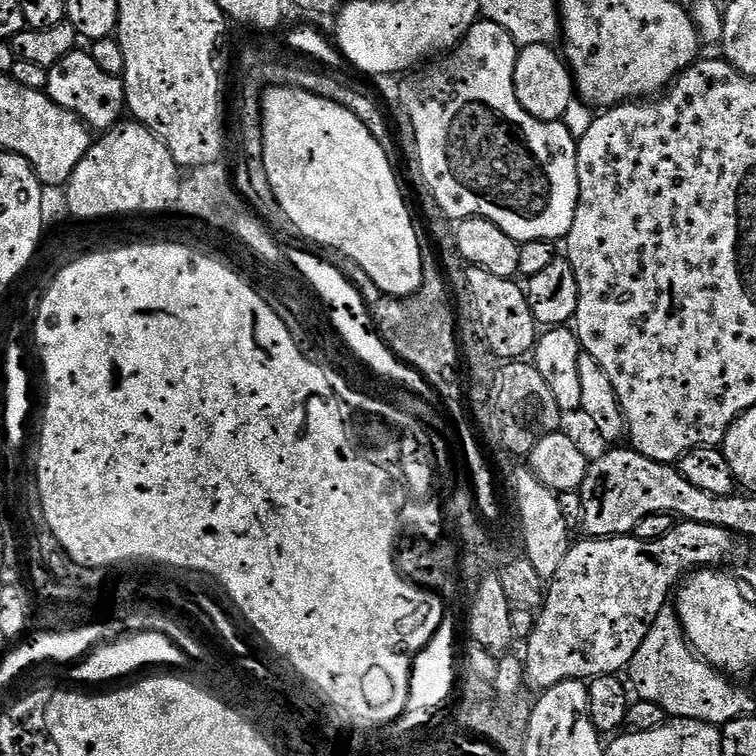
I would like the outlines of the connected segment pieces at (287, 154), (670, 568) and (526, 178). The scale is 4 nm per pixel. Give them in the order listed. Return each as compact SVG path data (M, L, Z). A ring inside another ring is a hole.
M272 86L263 93L262 107L260 109L260 118L263 120L262 127L262 154L266 168L266 175L269 178L271 188L271 199L276 199L278 207L284 211L284 216L305 236L308 240L313 240L319 247L324 250L341 252L346 254L370 278L378 285L387 296L413 296L420 289L424 281L424 248L420 244L420 236L416 233L416 228L412 225L412 216L408 213L408 204L404 201L404 196L400 193L400 184L396 181L396 172L392 169L392 164L388 161L389 149L376 141L374 134L370 132L366 125L363 124L356 114L343 108L338 102L328 100L326 97L316 96L314 93L307 92L306 89L296 87L279 87Z
M689 520L677 523L665 536L655 538L645 538L640 534L629 534L627 536L584 538L581 544L573 543L569 547L566 558L562 558L562 566L558 566L558 574L554 574L547 585L544 604L538 609L538 615L535 617L533 633L526 639L528 649L522 652L522 659L524 661L524 679L527 687L529 689L545 690L567 680L588 682L594 676L615 676L623 673L623 668L625 671L631 665L634 654L638 654L638 646L642 646L646 634L650 634L650 626L654 626L654 618L658 618L660 611L669 603L674 589L681 583L685 573L689 570L699 570L709 566L728 566L731 560L745 559L744 561L747 561L749 559L749 557L747 558L748 546L750 544L745 537L726 530L722 526L706 525L702 522L690 522Z
M481 18L470 26L464 39L455 48L432 62L437 62L437 64L429 63L424 66L429 66L429 68L421 67L419 70L405 75L399 81L400 108L410 116L414 132L417 135L416 160L418 165L420 164L420 176L424 179L425 186L432 191L429 192L431 199L438 202L438 206L441 207L448 219L452 222L459 222L465 220L467 216L481 216L494 222L494 226L506 230L506 234L510 234L510 238L514 238L519 245L535 240L559 242L558 240L563 241L567 237L570 226L574 222L574 210L578 206L578 194L580 193L578 162L576 161L578 140L577 137L570 134L570 130L566 130L566 126L561 121L534 118L524 109L522 102L518 102L518 94L514 90L514 66L516 65L517 51L518 46L514 42L514 38L510 38L510 34L506 34L506 30L502 30L502 26L498 26L498 22L490 22Z

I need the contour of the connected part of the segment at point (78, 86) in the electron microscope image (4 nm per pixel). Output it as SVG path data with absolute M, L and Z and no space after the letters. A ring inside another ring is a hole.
M77 50L66 54L66 58L62 58L62 62L49 68L46 91L55 104L70 110L75 116L80 117L89 129L100 134L107 132L115 124L121 123L126 112L123 79L114 74L106 74L94 62L94 58L88 50Z

